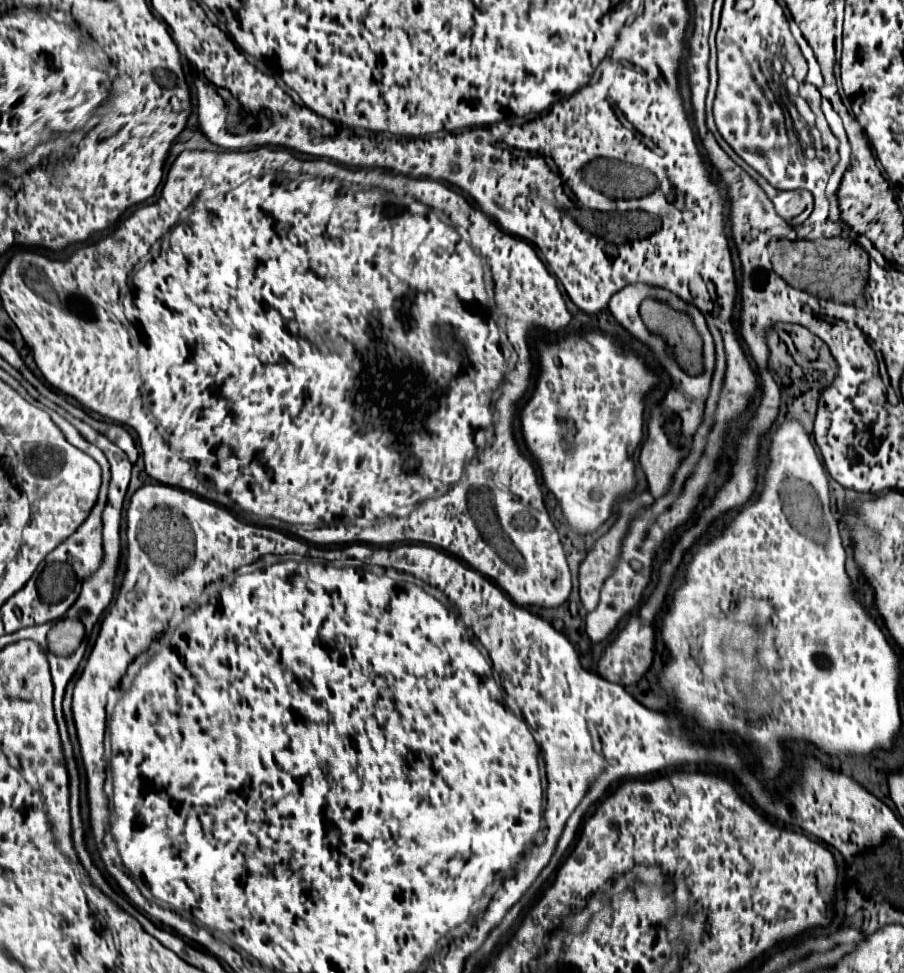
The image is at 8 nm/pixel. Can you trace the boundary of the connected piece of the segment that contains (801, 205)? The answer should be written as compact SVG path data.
M762 176L756 182L764 188L768 198L774 202L776 212L788 224L802 224L810 216L814 200L808 190L778 190L772 184L768 184L768 180Z

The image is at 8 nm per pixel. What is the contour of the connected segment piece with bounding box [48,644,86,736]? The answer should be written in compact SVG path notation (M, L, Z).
M82 644L74 654L70 656L56 656L52 652L48 652L48 660L50 660L50 666L52 666L52 678L54 678L54 697L53 697L53 708L55 720L58 725L59 734L62 732L67 733L67 726L63 715L62 702L66 690L66 684L70 682L70 678L76 674L78 670L78 664L84 656L84 650L86 646Z

